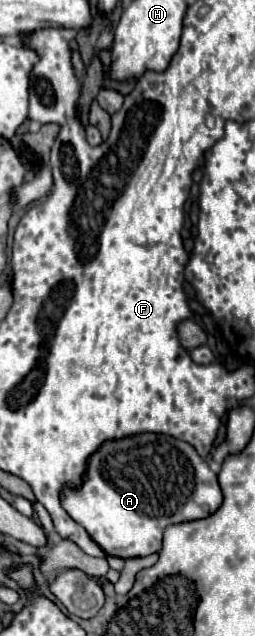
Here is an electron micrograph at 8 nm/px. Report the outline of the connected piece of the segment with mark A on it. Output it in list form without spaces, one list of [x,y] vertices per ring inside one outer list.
[[[138,434],[124,440],[104,442],[88,462],[82,488],[62,492],[62,506],[106,554],[118,558],[138,558],[160,552],[162,532],[166,526],[214,514],[222,506],[222,492],[216,474],[208,468],[208,464],[204,464],[190,444],[166,434]]]

